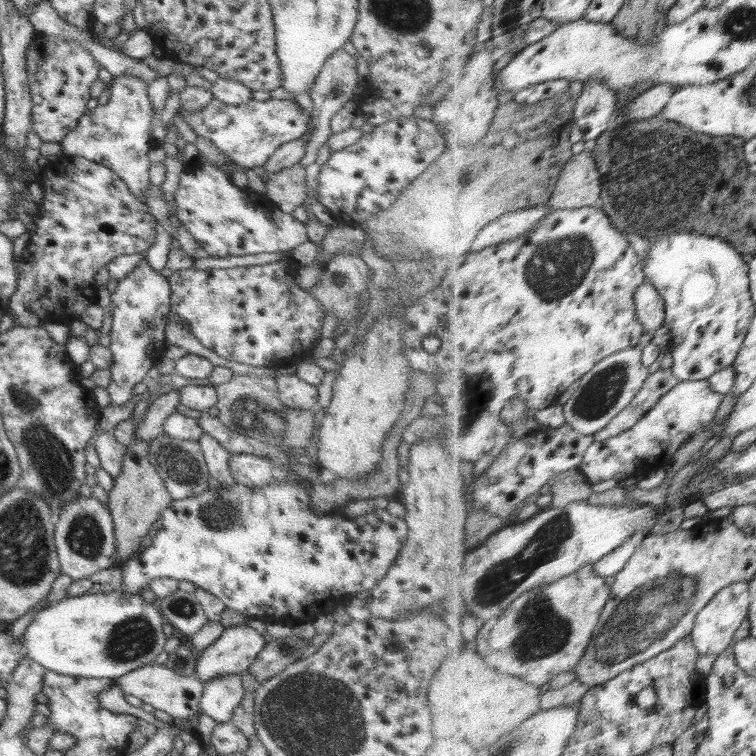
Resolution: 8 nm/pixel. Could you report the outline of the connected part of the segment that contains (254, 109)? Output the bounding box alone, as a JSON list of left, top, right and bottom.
[181,97,310,168]

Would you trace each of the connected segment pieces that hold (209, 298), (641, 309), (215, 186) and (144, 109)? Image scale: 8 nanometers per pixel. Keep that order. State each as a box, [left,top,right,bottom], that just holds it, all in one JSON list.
[[166,255,326,367],[635,282,667,333],[175,156,309,256],[60,76,157,201]]

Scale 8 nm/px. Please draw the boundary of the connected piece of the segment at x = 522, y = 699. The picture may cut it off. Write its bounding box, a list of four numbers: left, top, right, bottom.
[428,642,543,751]

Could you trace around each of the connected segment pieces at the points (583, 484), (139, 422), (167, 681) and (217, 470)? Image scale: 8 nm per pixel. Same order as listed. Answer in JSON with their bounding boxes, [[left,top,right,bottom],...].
[[550,470,594,507],[133,389,180,441],[114,662,205,724],[198,432,236,488]]

